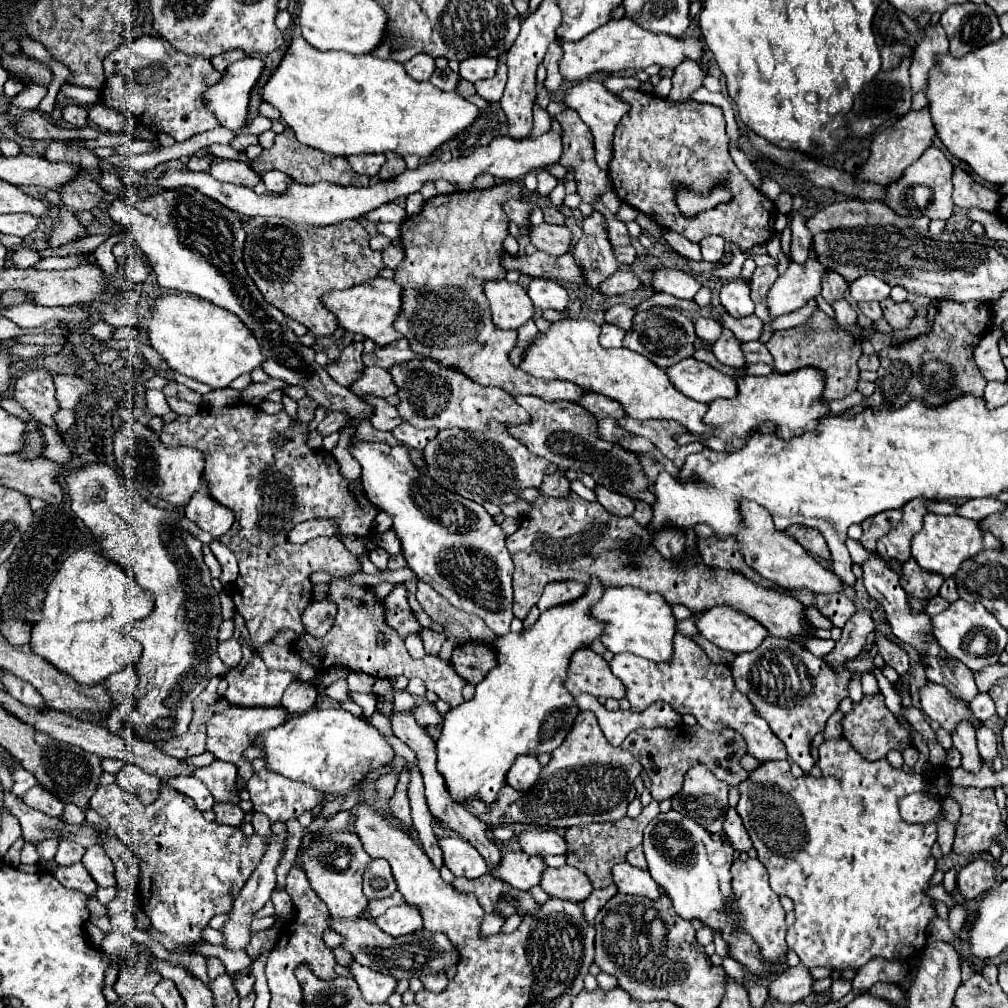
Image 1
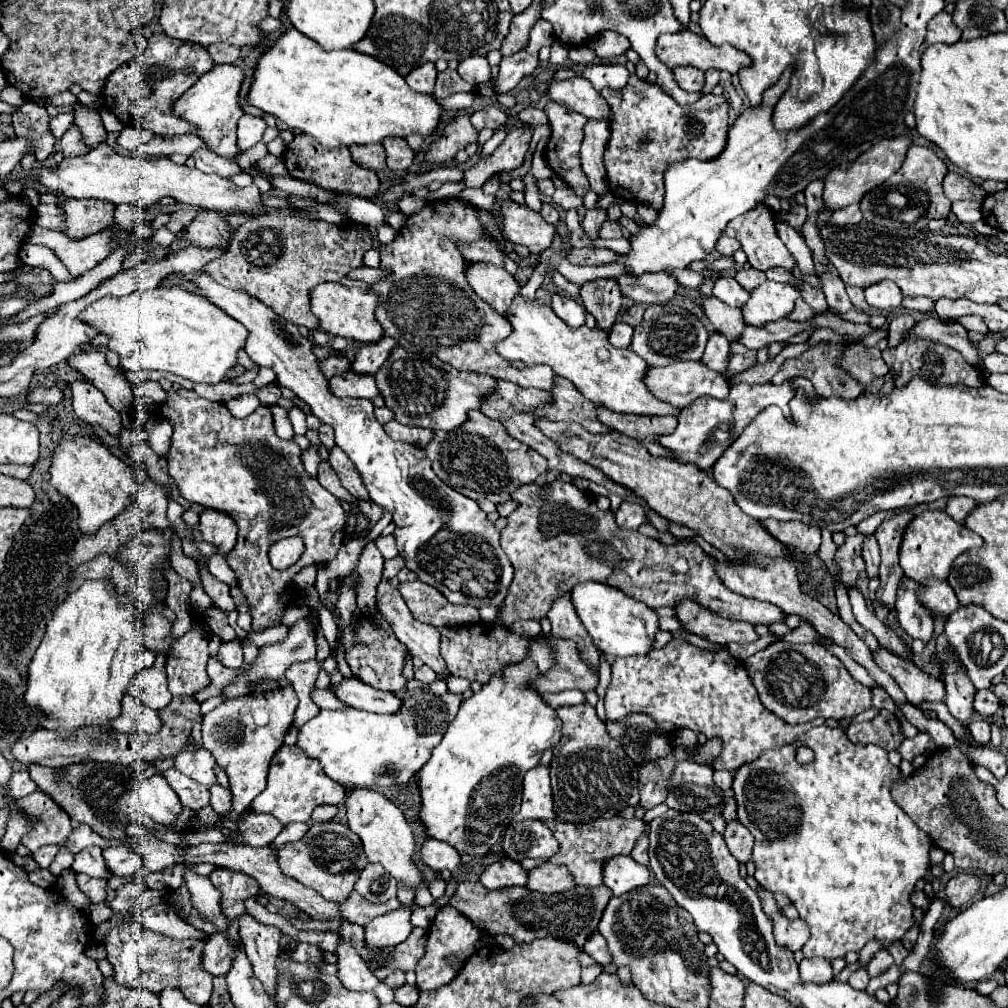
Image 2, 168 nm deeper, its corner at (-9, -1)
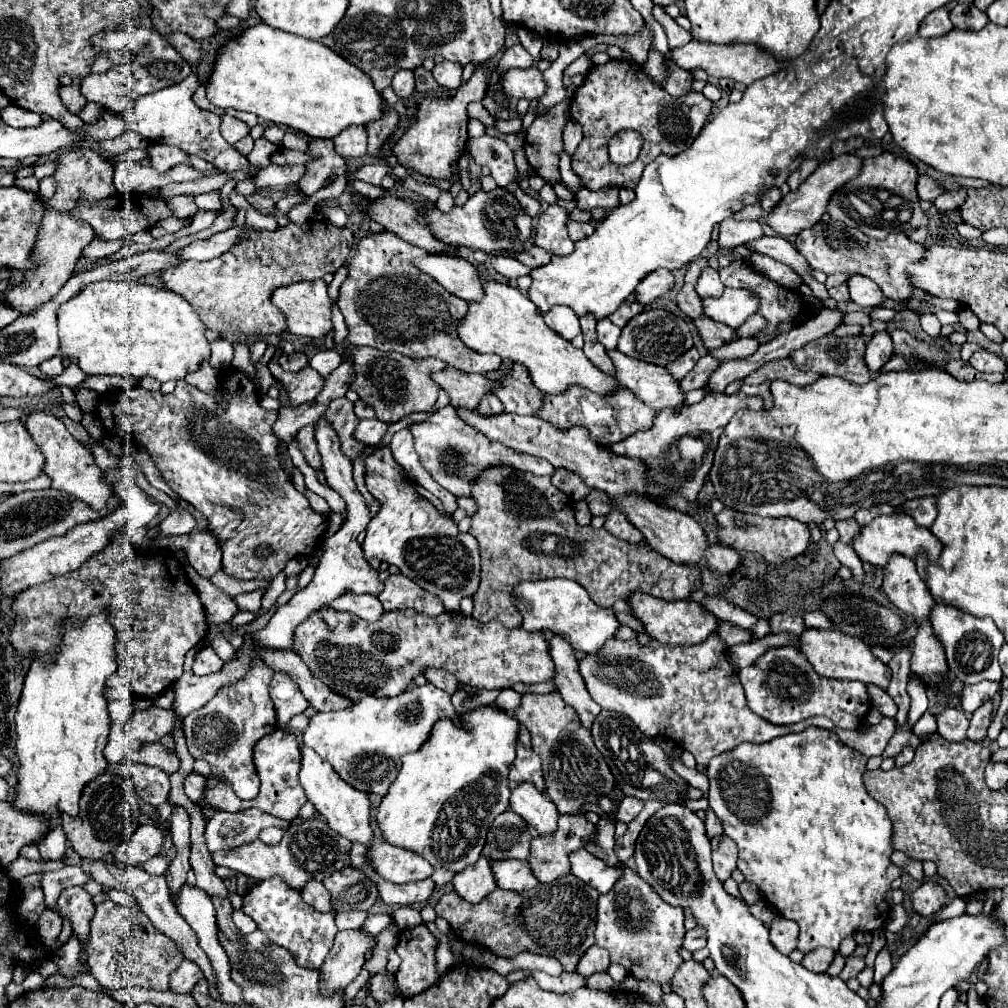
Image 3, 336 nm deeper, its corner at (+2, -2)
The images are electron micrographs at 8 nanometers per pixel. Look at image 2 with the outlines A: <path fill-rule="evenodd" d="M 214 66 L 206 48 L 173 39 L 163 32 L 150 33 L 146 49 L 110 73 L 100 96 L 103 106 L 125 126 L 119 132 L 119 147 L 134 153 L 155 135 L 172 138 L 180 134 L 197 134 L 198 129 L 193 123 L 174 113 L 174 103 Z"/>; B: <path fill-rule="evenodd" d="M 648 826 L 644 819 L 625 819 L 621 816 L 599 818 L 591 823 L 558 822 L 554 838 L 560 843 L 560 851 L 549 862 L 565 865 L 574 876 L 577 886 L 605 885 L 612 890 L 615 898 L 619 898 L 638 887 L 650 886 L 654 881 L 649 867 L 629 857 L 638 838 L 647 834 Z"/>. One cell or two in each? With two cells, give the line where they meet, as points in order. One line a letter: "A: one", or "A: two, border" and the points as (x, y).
A: two, border (125, 126), (143, 126), (155, 134)
B: two, border (628, 856), (619, 854), (610, 858), (604, 864), (602, 871), (603, 884)

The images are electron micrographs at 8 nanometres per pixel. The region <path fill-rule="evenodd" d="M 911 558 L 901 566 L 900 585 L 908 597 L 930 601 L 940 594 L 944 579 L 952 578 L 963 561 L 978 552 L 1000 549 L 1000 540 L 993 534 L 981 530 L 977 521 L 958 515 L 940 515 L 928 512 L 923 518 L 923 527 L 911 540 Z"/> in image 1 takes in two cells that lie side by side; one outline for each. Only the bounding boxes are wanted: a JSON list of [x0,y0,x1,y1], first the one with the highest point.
[[910,512,1000,579],[900,558,944,601]]

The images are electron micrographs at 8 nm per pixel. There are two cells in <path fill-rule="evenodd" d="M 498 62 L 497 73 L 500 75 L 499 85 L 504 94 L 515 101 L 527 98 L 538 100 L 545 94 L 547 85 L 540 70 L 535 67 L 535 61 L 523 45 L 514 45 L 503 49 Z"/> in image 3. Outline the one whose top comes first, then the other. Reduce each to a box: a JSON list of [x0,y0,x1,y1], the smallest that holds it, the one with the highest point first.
[[497,45,535,75],[499,64,547,101]]

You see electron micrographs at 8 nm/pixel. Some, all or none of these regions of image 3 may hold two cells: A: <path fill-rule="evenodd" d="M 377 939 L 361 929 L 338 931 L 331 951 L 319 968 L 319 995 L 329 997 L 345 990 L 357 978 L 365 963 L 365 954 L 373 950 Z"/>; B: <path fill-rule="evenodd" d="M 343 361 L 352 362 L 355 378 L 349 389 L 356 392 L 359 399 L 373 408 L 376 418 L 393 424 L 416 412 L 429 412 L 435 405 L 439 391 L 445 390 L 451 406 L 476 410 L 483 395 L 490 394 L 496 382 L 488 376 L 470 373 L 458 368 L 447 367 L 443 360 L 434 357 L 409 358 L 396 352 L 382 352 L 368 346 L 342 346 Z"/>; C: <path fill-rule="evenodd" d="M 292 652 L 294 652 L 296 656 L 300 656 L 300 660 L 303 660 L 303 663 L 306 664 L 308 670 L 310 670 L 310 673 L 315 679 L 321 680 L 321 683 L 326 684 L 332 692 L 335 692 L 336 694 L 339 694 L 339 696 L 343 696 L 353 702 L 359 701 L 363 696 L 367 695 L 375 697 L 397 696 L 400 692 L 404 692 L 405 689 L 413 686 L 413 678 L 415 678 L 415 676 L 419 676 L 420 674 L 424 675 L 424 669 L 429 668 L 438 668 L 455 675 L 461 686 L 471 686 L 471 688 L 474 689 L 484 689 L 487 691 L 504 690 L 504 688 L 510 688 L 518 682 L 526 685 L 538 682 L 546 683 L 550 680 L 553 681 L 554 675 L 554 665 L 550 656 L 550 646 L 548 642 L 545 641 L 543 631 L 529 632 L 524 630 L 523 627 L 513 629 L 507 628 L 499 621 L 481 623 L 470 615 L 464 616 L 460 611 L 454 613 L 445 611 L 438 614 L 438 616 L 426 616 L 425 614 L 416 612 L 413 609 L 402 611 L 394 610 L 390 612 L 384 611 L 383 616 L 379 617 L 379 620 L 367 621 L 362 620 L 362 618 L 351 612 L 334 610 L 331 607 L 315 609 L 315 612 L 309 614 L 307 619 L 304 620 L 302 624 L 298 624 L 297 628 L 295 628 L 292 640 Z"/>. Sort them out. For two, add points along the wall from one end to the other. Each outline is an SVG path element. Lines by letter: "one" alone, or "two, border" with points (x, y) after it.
A: one
B: two, border (448, 367), (440, 368), (430, 374), (430, 378), (440, 389)
C: one

